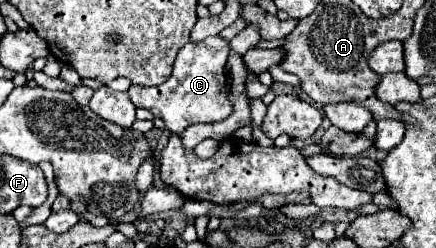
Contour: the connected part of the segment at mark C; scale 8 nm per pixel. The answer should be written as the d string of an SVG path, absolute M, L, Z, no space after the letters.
M207 37L201 43L187 43L179 49L173 75L159 87L131 87L129 97L135 107L149 109L155 117L161 117L171 133L181 133L193 123L215 123L229 117L233 111L229 103L229 83L225 75L225 63L229 57L229 43L223 37Z

